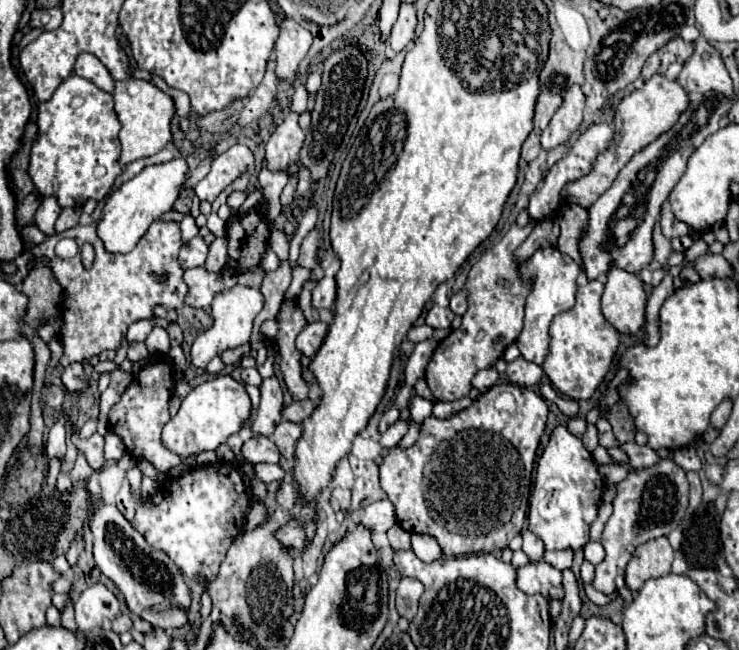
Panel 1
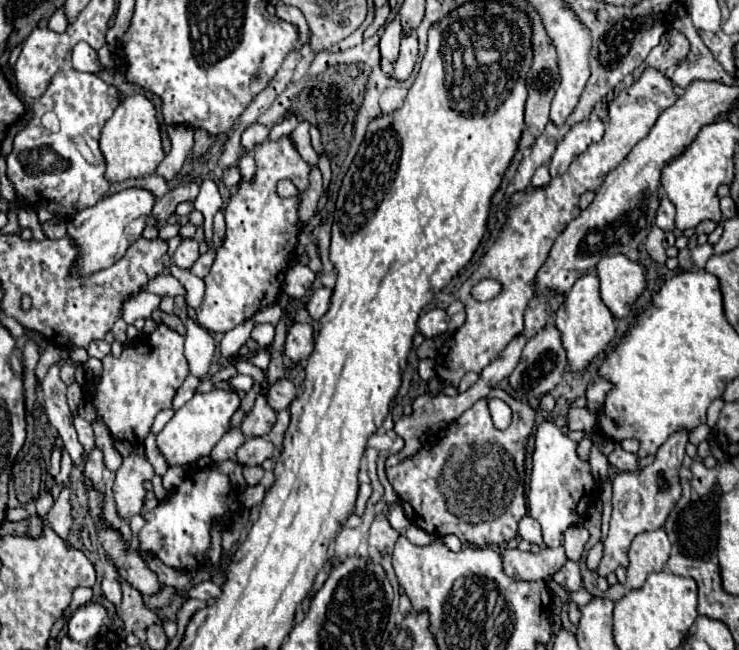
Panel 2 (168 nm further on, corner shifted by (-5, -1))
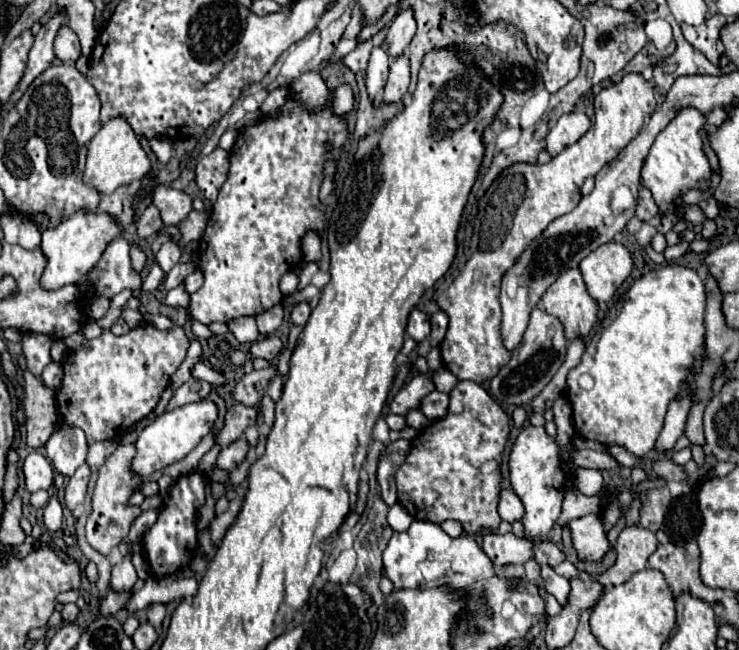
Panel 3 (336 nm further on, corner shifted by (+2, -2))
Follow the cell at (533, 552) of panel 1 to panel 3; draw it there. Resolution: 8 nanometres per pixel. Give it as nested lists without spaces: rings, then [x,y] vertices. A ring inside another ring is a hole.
[[[501,489],[497,511],[499,511],[501,519],[505,519],[509,523],[513,523],[517,519],[523,519],[523,505],[521,505],[519,497],[511,489]]]

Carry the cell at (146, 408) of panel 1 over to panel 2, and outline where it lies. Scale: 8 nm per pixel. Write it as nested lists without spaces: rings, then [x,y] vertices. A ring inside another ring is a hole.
[[[160,324],[150,336],[138,338],[122,350],[120,358],[112,354],[102,360],[104,372],[100,384],[88,396],[116,440],[142,444],[150,434],[152,422],[158,412],[172,408],[172,398],[188,376],[188,362],[184,358],[184,336]]]

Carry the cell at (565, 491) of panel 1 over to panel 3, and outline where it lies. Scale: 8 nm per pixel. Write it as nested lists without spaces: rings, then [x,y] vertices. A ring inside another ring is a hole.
[[[527,425],[519,431],[509,455],[509,481],[525,507],[525,515],[521,521],[527,535],[547,539],[549,529],[561,515],[563,491],[569,489],[569,479],[559,465],[559,447],[555,439],[545,433],[543,427]]]

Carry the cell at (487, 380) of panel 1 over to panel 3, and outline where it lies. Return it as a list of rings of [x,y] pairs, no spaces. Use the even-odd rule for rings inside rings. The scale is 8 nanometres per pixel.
[[[443,367],[437,369],[437,371],[433,371],[431,381],[435,383],[435,389],[441,391],[441,393],[449,393],[457,385],[457,377],[451,371],[443,369]]]

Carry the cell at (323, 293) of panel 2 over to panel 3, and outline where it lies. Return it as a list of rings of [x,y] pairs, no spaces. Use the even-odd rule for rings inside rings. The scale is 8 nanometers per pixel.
[[[297,303],[291,311],[291,321],[299,327],[303,327],[307,323],[307,317],[311,315],[311,305],[309,303]]]

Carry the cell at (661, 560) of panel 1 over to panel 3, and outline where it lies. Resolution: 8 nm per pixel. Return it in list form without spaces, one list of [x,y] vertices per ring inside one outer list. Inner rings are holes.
[[[625,527],[617,537],[617,559],[615,565],[599,575],[603,587],[619,585],[633,573],[647,567],[647,557],[657,549],[657,537],[653,531],[643,527]]]

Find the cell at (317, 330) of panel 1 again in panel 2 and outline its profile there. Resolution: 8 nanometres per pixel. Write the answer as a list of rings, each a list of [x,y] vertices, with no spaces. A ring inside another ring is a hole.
[[[296,322],[286,336],[284,358],[290,358],[292,362],[306,364],[312,350],[314,350],[314,328],[310,324]]]

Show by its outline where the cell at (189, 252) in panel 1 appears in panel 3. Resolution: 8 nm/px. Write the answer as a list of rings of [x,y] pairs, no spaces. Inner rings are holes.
[[[167,241],[167,243],[163,243],[161,249],[155,253],[155,259],[157,259],[159,267],[161,267],[165,273],[171,271],[171,267],[179,261],[179,257],[181,257],[181,249],[177,247],[175,241]]]

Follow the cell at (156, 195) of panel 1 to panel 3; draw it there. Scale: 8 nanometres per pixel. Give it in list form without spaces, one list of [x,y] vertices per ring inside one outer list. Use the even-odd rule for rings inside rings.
[[[79,211],[71,215],[67,221],[63,221],[59,227],[43,231],[43,241],[39,247],[47,259],[47,265],[43,269],[39,285],[47,291],[55,291],[65,285],[79,283],[81,279],[87,277],[87,271],[91,269],[91,265],[99,261],[99,257],[103,255],[103,249],[107,247],[107,241],[113,241],[119,233],[121,229],[115,223],[115,219],[101,211],[99,213]]]

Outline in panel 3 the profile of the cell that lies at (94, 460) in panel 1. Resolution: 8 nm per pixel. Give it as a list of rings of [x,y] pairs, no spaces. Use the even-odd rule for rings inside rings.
[[[81,465],[81,467],[75,471],[75,475],[69,479],[69,483],[67,483],[67,487],[65,487],[65,507],[67,507],[69,511],[73,511],[77,505],[83,503],[85,493],[87,493],[89,475],[91,475],[89,465]]]

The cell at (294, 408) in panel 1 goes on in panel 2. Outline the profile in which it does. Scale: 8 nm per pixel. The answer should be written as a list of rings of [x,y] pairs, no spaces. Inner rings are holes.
[[[278,380],[272,388],[270,388],[270,392],[268,392],[268,402],[270,402],[270,406],[278,412],[278,410],[288,410],[290,408],[290,404],[292,404],[292,400],[298,396],[298,392],[296,392],[296,388],[294,388],[294,384],[290,382],[290,380]]]

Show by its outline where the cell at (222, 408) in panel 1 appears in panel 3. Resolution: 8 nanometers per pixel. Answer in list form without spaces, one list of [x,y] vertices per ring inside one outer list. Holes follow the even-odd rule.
[[[201,399],[201,401],[189,403],[189,405],[177,407],[173,411],[165,411],[139,433],[139,437],[135,441],[137,453],[131,461],[131,471],[139,477],[149,477],[151,473],[165,469],[167,465],[181,461],[211,431],[215,419],[217,419],[217,407],[209,399]]]

